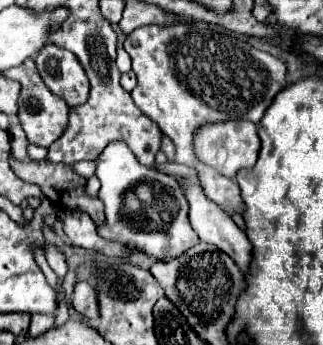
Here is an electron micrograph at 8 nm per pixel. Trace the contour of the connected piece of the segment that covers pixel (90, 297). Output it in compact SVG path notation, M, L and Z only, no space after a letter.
M77 282L73 292L73 306L79 314L83 314L89 320L99 318L99 304L95 298L95 290L89 282Z

